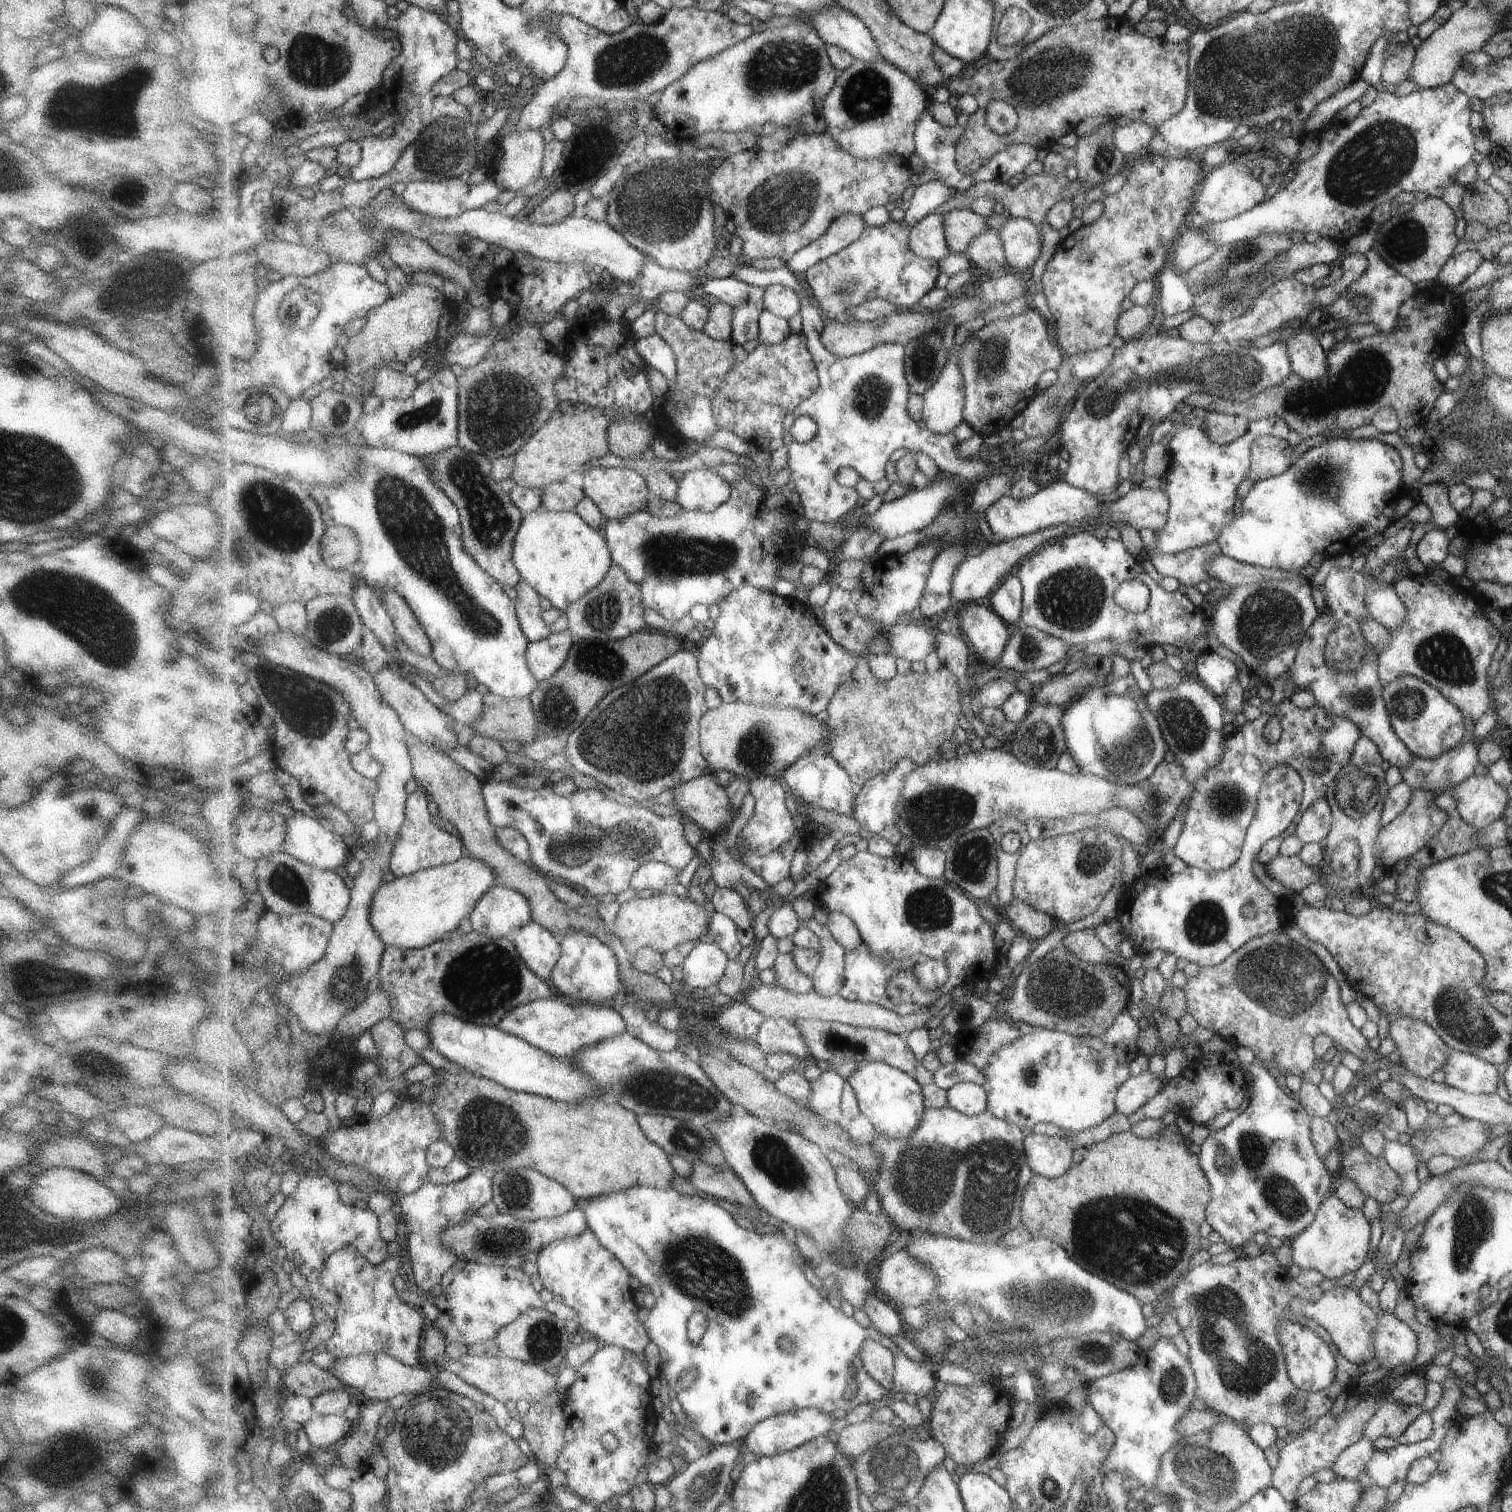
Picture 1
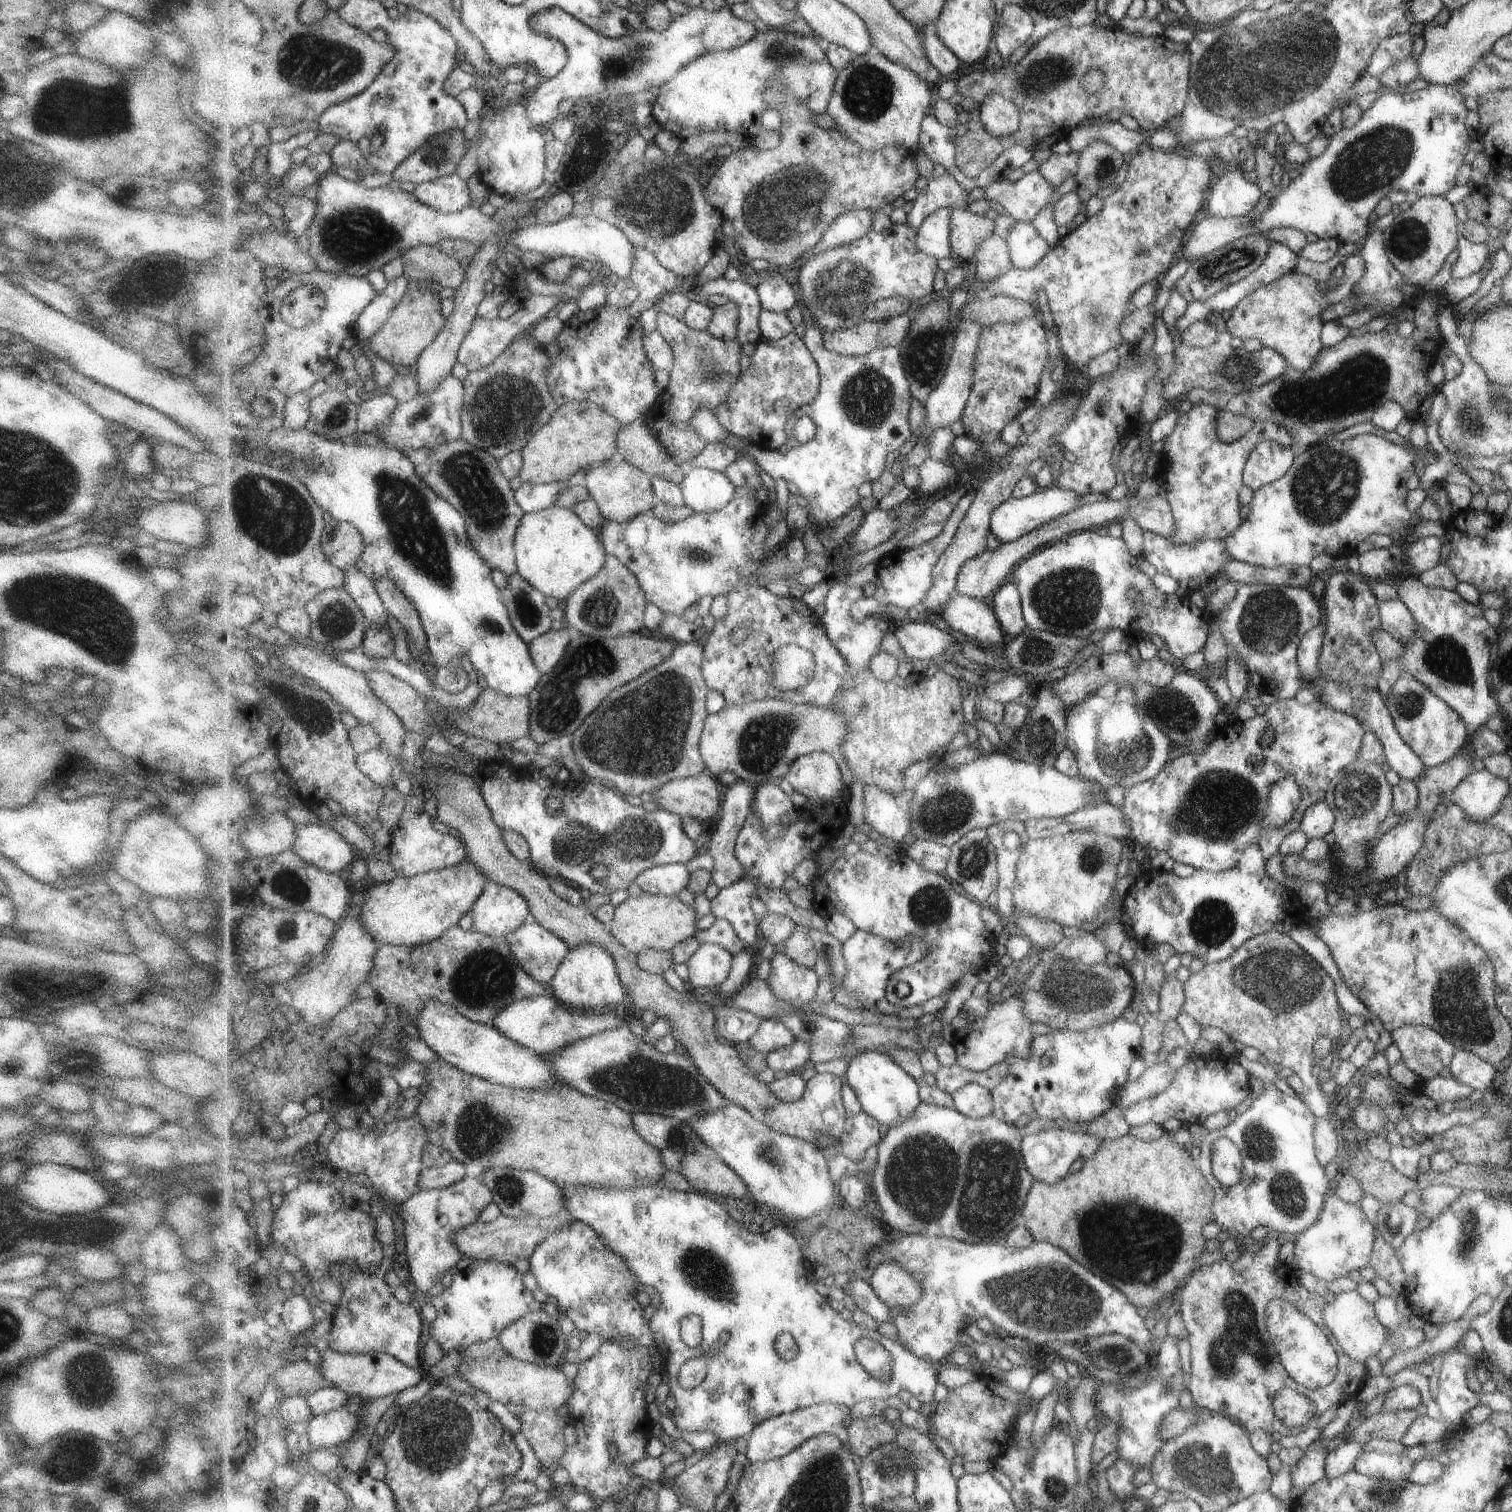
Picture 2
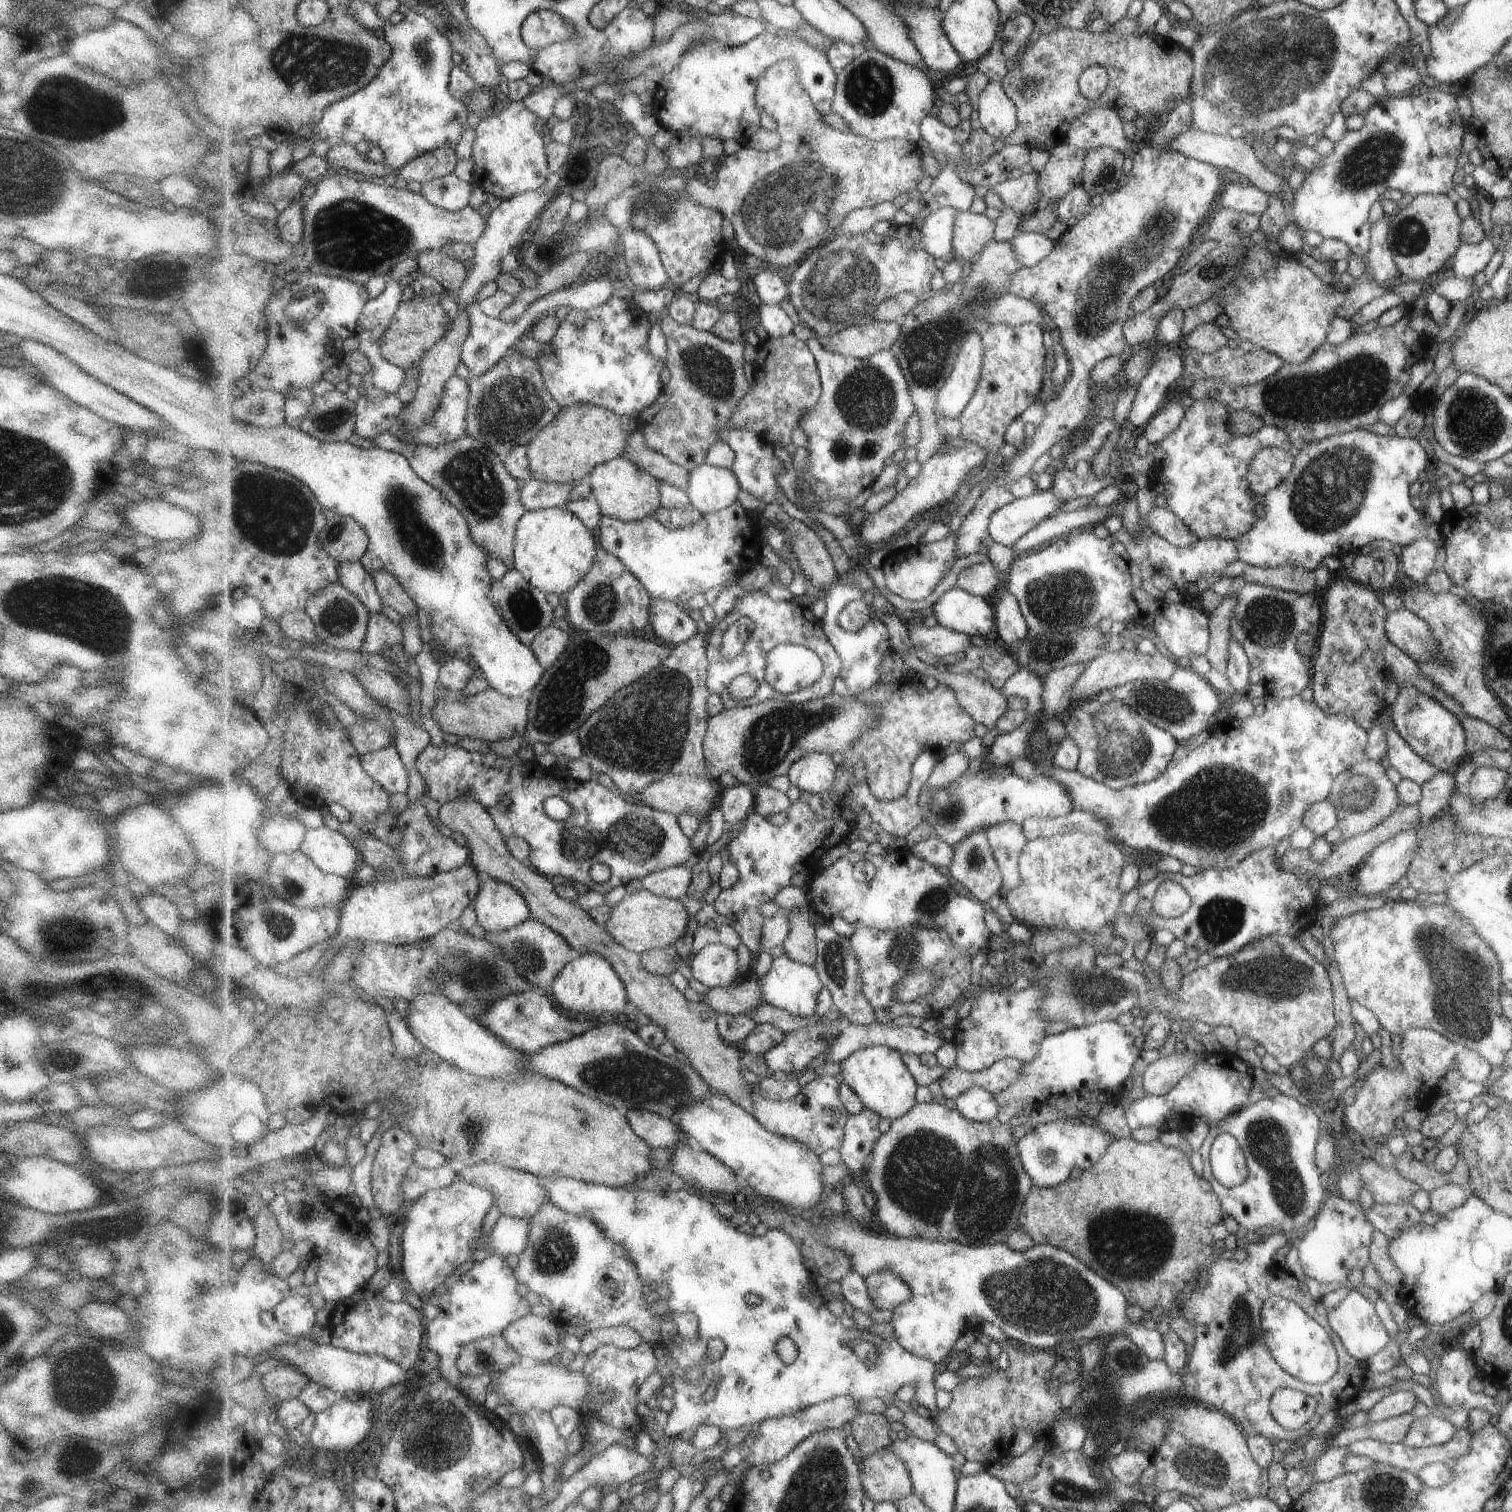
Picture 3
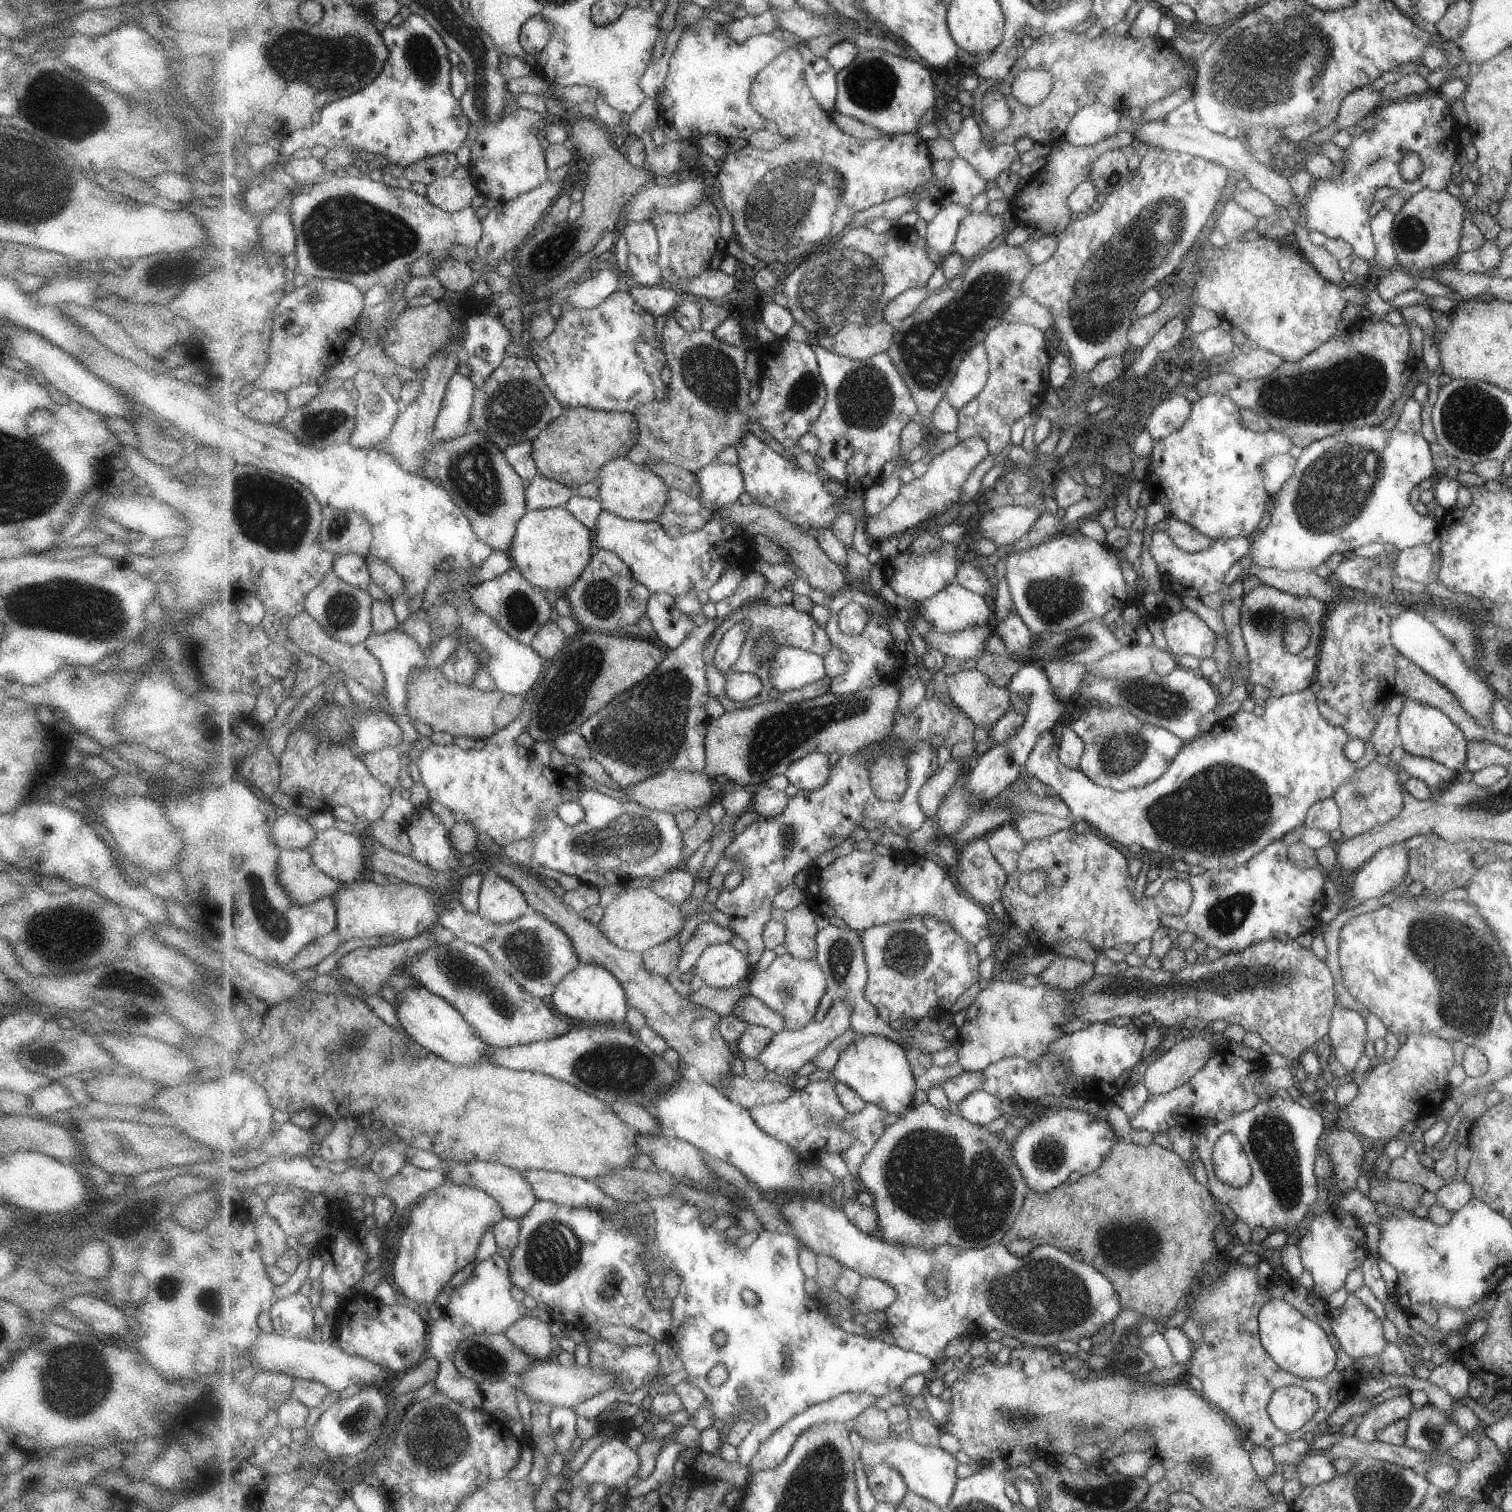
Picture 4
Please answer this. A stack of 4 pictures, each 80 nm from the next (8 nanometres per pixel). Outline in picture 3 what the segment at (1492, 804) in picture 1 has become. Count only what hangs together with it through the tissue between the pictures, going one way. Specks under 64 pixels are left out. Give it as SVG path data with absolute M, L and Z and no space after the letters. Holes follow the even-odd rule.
M1477 767L1461 790L1465 791L1472 801L1482 801L1494 797L1500 791L1507 775L1503 769Z

